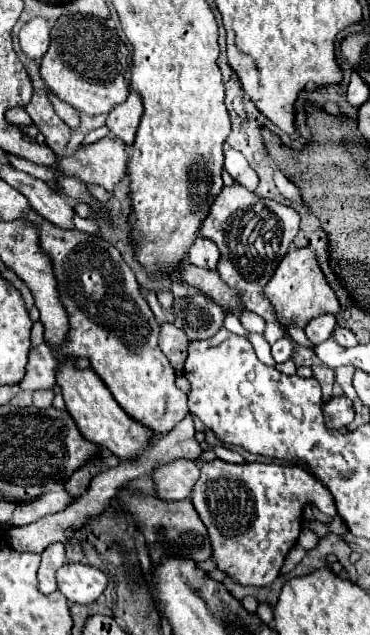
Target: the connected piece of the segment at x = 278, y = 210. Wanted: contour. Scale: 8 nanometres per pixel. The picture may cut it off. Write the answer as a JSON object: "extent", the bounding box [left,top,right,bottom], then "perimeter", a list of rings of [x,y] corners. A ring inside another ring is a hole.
{"extent":[200,183,300,345],"perimeter":[[[234,183],[222,187],[222,193],[210,205],[210,213],[206,221],[202,221],[200,235],[214,241],[220,249],[218,273],[232,287],[242,293],[242,301],[246,309],[258,313],[266,321],[264,337],[270,345],[274,345],[280,337],[284,337],[284,325],[274,317],[274,307],[264,297],[264,285],[270,281],[278,263],[286,255],[292,239],[298,233],[300,215],[278,201],[262,199],[246,187]]]}

